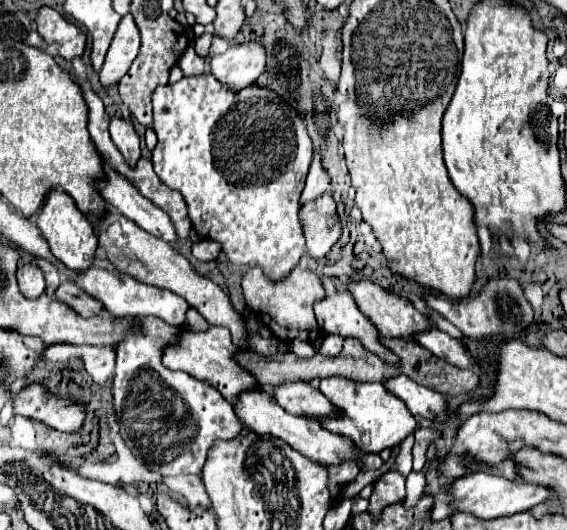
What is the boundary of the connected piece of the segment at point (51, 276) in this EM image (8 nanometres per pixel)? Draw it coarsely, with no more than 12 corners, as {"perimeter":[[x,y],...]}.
{"perimeter":[[45,259],[35,263],[45,273],[47,295],[53,295],[59,287],[59,271]]}

